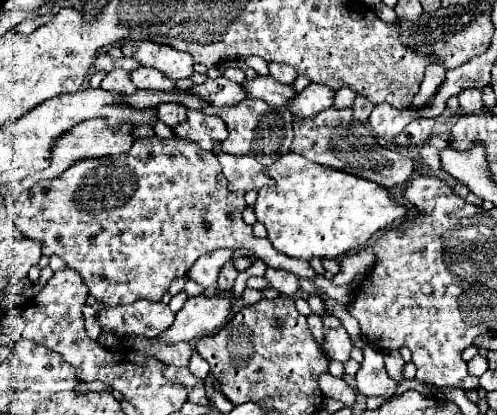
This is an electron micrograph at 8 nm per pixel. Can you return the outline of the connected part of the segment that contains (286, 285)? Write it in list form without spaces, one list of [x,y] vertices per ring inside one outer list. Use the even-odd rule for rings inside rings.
[[[267,268],[265,272],[265,280],[271,284],[271,288],[275,288],[279,294],[283,296],[293,296],[295,290],[299,290],[299,280],[295,274],[285,272],[285,270],[273,270]]]

